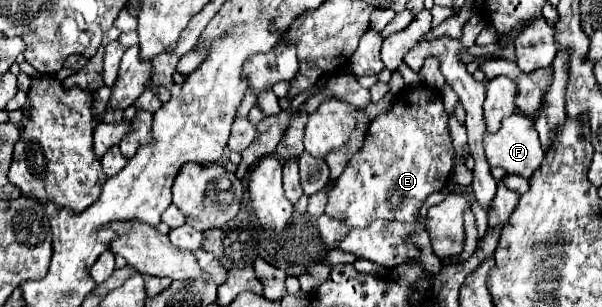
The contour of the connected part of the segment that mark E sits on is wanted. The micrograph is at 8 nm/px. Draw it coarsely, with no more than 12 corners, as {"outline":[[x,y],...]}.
{"outline":[[442,91],[396,95],[328,191],[350,229],[412,223],[454,163]]}

